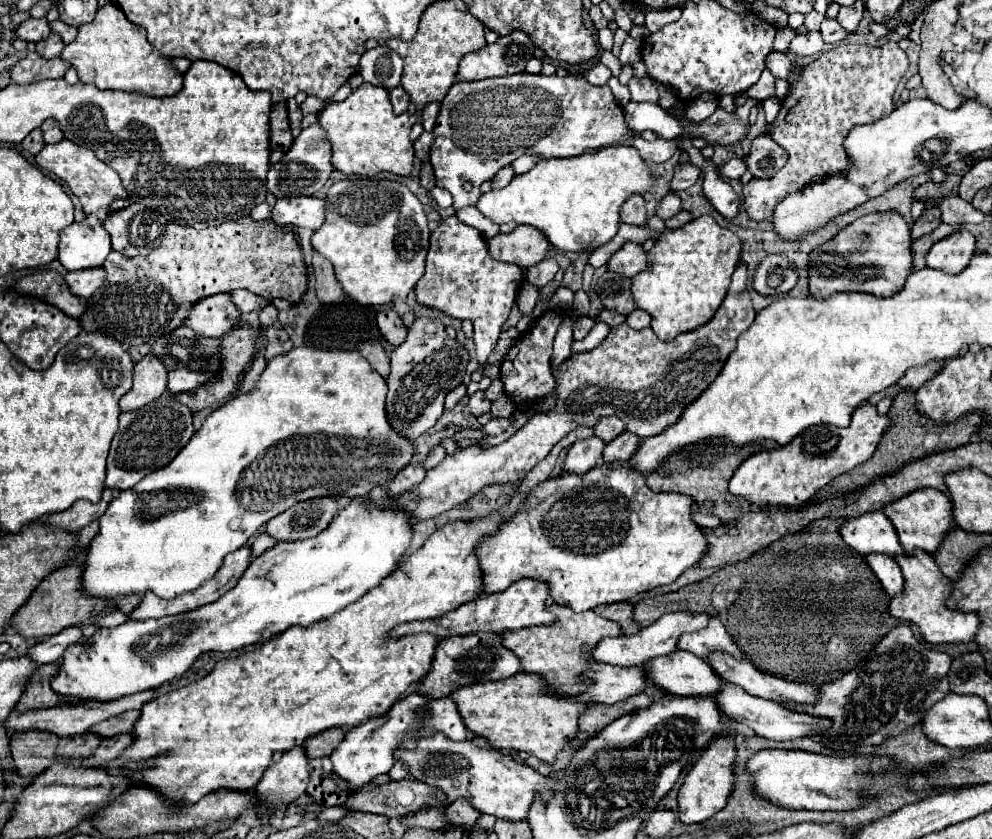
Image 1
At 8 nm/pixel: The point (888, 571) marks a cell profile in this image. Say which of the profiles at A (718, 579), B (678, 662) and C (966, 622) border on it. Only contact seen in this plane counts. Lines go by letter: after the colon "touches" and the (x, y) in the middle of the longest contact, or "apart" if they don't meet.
A: touches (877, 577)
B: apart
C: touches (903, 577)

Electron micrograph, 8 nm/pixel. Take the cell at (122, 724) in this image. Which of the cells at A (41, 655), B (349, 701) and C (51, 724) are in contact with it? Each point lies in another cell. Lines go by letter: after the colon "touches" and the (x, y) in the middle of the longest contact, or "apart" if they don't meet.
A: apart
B: touches (136, 721)
C: touches (113, 716)

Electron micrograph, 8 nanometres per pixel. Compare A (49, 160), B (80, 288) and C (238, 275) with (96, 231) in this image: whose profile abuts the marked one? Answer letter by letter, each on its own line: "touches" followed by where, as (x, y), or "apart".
A: touches (96, 217)
B: touches (85, 270)
C: touches (105, 258)

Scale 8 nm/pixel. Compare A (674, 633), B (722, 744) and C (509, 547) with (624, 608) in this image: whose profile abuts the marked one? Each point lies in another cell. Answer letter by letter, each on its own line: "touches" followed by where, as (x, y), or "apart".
A: touches (632, 633)
B: apart
C: touches (612, 603)

